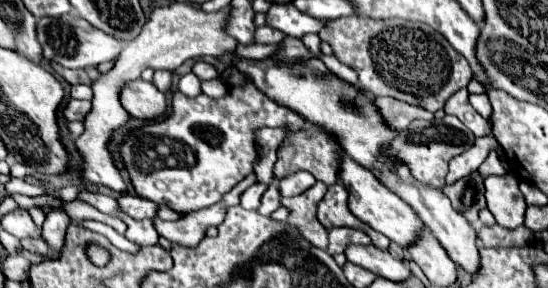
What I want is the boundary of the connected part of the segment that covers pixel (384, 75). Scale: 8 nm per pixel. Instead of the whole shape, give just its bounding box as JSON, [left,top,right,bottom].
[319,16,473,112]

